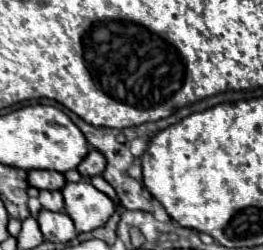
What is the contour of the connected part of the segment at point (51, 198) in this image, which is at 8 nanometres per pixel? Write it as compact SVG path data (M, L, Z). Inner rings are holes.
M40 191L40 203L44 209L50 211L60 211L64 207L64 199L62 199L62 191Z

